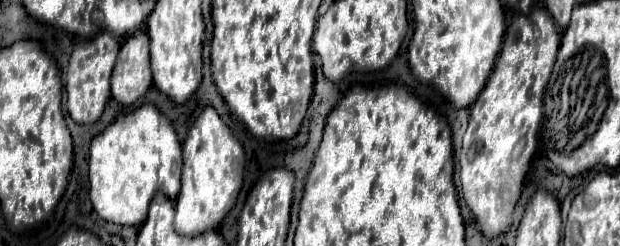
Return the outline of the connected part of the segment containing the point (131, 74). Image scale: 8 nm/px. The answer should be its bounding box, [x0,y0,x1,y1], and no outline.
[110,31,152,105]

